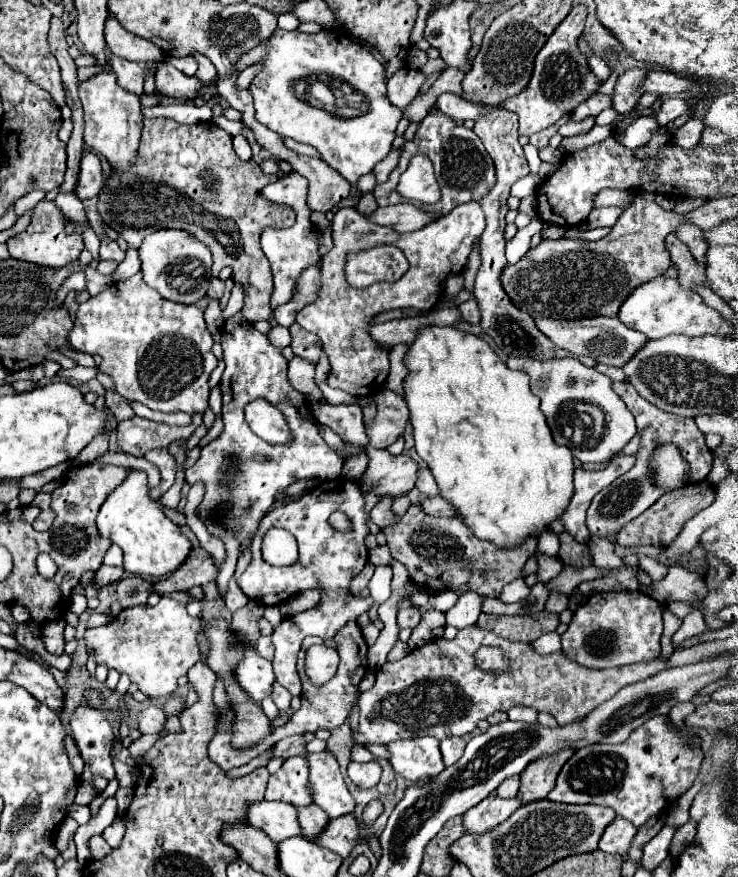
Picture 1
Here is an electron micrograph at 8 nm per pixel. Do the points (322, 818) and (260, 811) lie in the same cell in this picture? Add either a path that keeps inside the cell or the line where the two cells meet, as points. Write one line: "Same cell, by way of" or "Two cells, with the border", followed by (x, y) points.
Two cells, with the border (296, 807), (297, 816), (302, 828), (302, 835)

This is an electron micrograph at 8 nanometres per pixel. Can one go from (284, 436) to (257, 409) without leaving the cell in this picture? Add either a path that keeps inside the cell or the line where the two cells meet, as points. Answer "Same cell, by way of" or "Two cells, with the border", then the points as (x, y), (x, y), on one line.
Same cell, by way of (279, 436)

